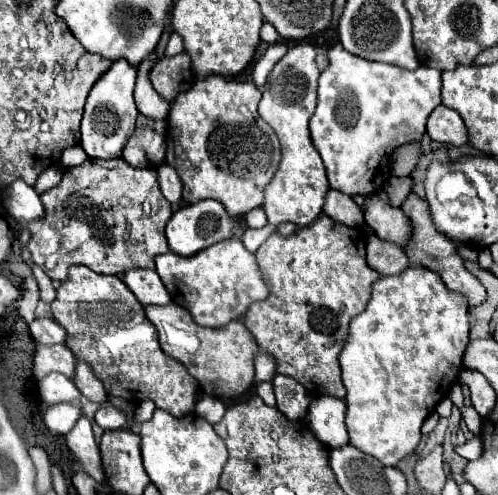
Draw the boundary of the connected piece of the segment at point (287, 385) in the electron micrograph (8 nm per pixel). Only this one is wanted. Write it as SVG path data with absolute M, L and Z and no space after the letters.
M276 374L272 384L274 384L278 410L288 420L302 420L306 416L308 404L310 404L310 398L308 398L304 386L284 374Z

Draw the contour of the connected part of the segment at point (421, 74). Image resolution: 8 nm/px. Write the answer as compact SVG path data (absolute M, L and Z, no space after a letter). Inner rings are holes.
M340 44L328 52L328 68L318 79L318 106L310 118L310 134L316 150L320 150L328 182L332 188L356 196L372 194L380 190L390 178L388 156L402 144L416 142L426 132L426 120L436 106L440 106L440 70L432 66L420 66L416 70L404 70L392 64L370 62L346 52Z

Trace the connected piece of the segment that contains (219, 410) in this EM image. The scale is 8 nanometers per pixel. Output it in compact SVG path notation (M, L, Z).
M206 396L196 404L196 414L206 418L210 424L218 424L222 420L224 412L226 412L224 404L214 396Z

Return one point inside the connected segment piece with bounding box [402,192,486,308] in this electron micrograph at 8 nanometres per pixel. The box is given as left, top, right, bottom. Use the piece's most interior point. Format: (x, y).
(426, 247)

